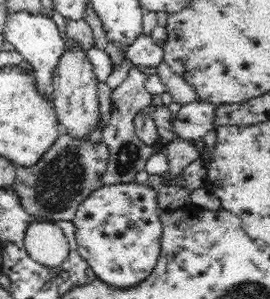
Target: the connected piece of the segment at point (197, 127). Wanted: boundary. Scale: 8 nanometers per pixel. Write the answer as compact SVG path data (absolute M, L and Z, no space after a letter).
M195 100L193 102L183 104L180 110L174 115L175 119L170 120L170 130L174 131L174 139L179 141L191 141L203 153L205 149L204 139L206 135L215 129L214 117L215 105L205 100Z

